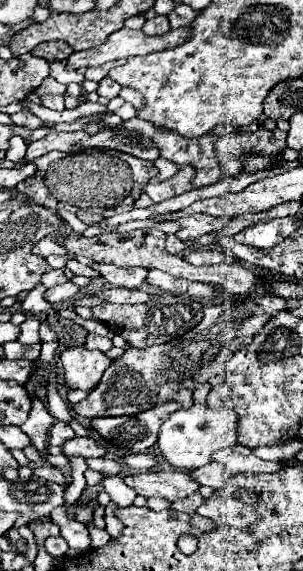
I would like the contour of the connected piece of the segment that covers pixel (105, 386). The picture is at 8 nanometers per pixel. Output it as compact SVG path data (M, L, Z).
M275 295L207 305L203 321L183 337L151 349L125 349L123 357L113 359L109 369L105 369L99 385L89 393L89 397L73 405L73 411L89 419L133 415L173 399L173 393L179 389L195 389L197 381L207 383L213 375L225 373L229 357L249 345L265 323L283 309L285 299Z

